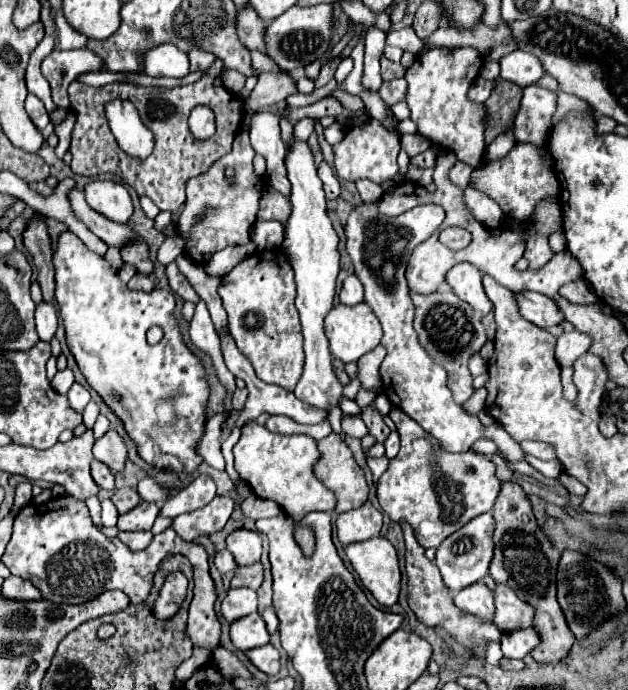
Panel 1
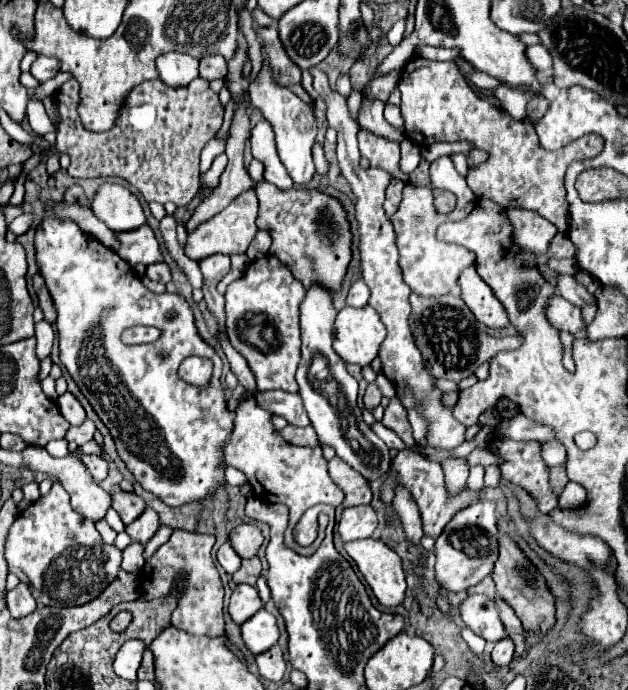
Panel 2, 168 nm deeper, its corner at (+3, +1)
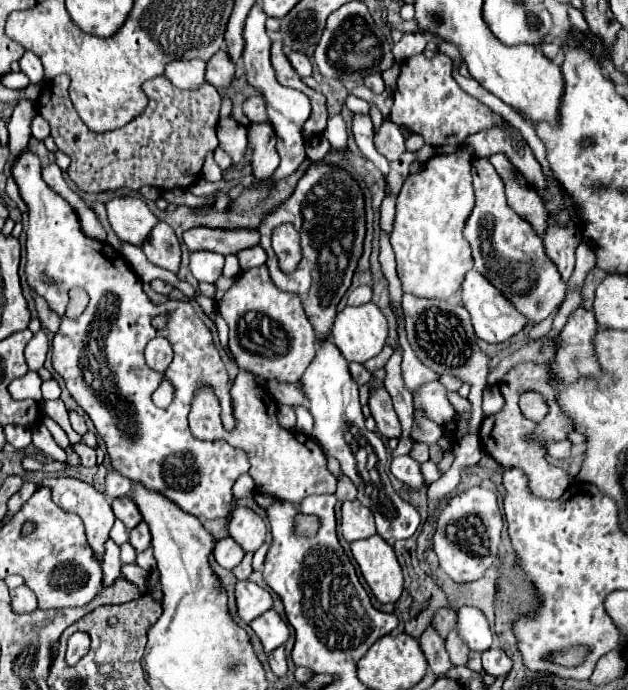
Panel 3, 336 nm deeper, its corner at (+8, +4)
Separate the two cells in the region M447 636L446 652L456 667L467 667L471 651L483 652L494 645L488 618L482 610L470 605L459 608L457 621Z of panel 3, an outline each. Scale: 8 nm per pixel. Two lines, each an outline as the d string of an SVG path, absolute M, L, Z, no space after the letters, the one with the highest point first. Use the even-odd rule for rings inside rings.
M463 605L459 608L457 622L460 635L471 651L483 652L494 645L493 630L482 610Z
M457 621L447 636L445 639L445 648L450 662L456 667L467 667L471 649L468 648L464 638L461 637Z

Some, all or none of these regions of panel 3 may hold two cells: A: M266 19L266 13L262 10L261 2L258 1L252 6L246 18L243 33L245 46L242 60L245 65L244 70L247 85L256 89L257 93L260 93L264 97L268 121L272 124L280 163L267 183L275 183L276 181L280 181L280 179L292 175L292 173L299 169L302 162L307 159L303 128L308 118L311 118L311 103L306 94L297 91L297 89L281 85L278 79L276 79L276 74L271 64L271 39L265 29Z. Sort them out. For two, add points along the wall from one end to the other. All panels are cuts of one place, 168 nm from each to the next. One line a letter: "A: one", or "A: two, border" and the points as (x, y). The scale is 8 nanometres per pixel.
A: one

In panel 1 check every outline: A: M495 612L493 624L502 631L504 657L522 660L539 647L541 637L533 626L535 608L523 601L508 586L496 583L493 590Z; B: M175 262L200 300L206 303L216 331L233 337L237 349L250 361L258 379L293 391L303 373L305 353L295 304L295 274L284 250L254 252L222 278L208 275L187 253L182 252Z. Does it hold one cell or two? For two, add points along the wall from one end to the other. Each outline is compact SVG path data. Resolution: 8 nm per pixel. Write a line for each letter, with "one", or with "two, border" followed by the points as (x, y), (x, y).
A: two, border (532, 626), (517, 630), (503, 634)
B: two, border (221, 278), (216, 290), (227, 316), (227, 333)

